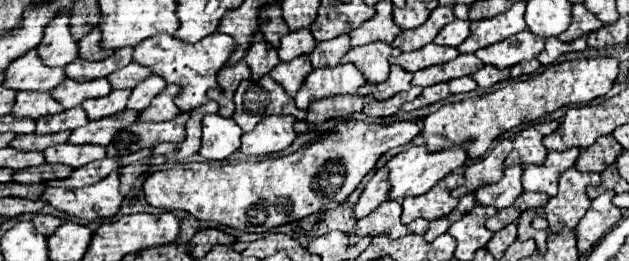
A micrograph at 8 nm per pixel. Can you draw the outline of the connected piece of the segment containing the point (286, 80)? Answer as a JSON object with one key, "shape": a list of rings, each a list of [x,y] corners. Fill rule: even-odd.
{"shape":[[[297,57],[295,61],[289,63],[279,63],[269,75],[289,93],[289,97],[295,97],[299,87],[303,85],[307,73],[311,73],[311,61],[309,57]]]}

